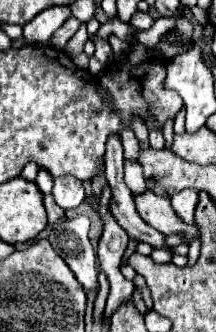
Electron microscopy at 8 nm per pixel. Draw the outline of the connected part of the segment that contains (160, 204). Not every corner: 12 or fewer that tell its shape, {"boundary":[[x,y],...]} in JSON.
{"boundary":[[133,194],[139,216],[161,234],[199,234],[177,218],[167,198]]}

